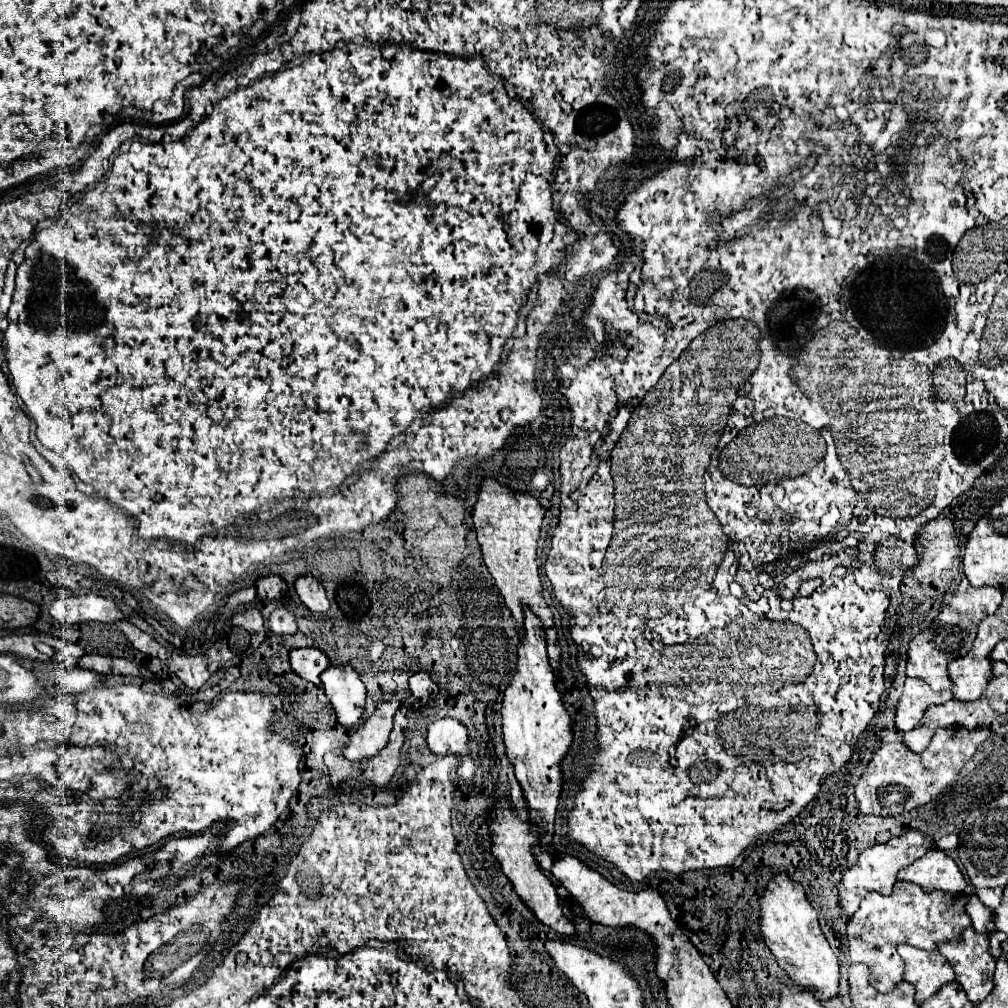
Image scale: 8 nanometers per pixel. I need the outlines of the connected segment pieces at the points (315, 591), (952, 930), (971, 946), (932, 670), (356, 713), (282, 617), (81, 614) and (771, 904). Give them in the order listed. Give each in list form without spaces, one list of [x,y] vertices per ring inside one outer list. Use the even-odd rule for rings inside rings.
[[[311,575],[297,577],[295,591],[297,591],[299,599],[307,605],[307,609],[311,609],[313,613],[325,613],[329,609],[329,599],[325,595],[325,589],[315,577],[311,577]]]
[[[897,881],[893,893],[887,897],[869,893],[861,901],[855,915],[847,921],[849,957],[853,963],[869,965],[871,985],[881,993],[889,993],[903,979],[903,959],[897,955],[895,945],[907,943],[925,951],[935,951],[935,945],[941,941],[957,941],[963,929],[971,925],[971,919],[965,913],[965,903],[965,893],[925,893],[915,883],[907,881]]]
[[[969,927],[961,943],[941,943],[937,951],[953,967],[955,979],[961,983],[971,1003],[979,1003],[991,993],[995,959],[989,951],[987,935]]]
[[[961,579],[957,593],[949,601],[949,605],[945,605],[943,611],[933,619],[933,625],[911,639],[909,651],[907,651],[907,677],[923,679],[933,691],[951,689],[953,685],[947,675],[947,665],[957,657],[959,643],[963,643],[963,637],[975,637],[977,623],[983,617],[993,615],[1001,599],[1003,599],[1003,593],[999,589],[993,589],[993,587],[975,589],[969,585],[967,579]],[[945,649],[951,649],[951,651],[945,651]]]
[[[331,665],[321,673],[321,683],[337,713],[337,721],[353,727],[361,721],[365,705],[365,685],[351,665]]]
[[[279,607],[269,617],[269,629],[275,635],[293,635],[297,631],[295,615],[287,607]]]
[[[87,593],[87,595],[69,595],[63,599],[57,599],[49,613],[65,623],[65,625],[75,625],[75,623],[83,623],[83,621],[101,621],[101,623],[113,623],[119,619],[125,619],[125,615],[121,613],[121,609],[115,605],[115,601],[95,595],[95,593]]]
[[[777,873],[771,877],[759,899],[759,927],[763,941],[775,955],[777,963],[799,987],[817,989],[817,997],[821,1001],[837,995],[839,989],[839,963],[837,955],[829,947],[819,921],[817,911],[805,897],[805,889],[801,883],[793,881],[787,873]]]

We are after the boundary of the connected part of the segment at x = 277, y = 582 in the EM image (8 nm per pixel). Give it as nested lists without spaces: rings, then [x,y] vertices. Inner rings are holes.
[[[267,575],[257,581],[259,599],[281,599],[287,593],[287,583],[279,575]]]

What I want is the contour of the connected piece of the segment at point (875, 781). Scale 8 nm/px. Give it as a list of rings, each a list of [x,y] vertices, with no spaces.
[[[951,727],[937,731],[923,753],[913,753],[903,743],[883,745],[873,755],[871,763],[865,767],[861,779],[855,785],[859,813],[889,817],[929,803],[935,795],[949,787],[963,763],[971,759],[978,746],[989,737],[990,731],[985,727],[977,727],[977,731],[965,731],[965,727]]]

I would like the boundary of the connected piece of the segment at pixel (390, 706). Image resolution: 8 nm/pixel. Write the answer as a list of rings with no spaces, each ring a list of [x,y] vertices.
[[[383,701],[377,705],[375,713],[355,729],[351,735],[351,743],[345,747],[343,755],[351,761],[369,759],[379,753],[379,749],[385,747],[387,737],[393,729],[393,715],[399,709],[399,701]]]

